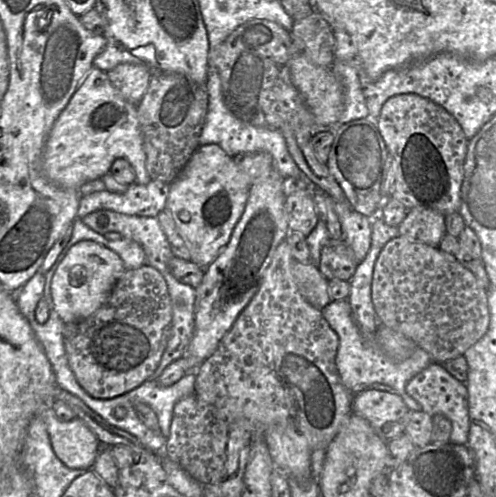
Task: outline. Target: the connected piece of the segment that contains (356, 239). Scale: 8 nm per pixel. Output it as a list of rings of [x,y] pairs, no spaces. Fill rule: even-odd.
[[[335,201],[334,209],[342,228],[343,240],[351,247],[360,264],[371,247],[372,220],[354,211],[349,203]]]

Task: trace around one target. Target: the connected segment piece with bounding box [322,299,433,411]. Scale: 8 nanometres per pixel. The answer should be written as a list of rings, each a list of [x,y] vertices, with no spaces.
[[[348,299],[331,301],[322,309],[322,314],[339,339],[336,355],[336,367],[342,383],[354,395],[365,390],[388,391],[393,388],[401,396],[406,406],[413,411],[421,411],[421,405],[409,396],[405,387],[408,381],[433,362],[433,358],[420,347],[416,347],[410,357],[398,361],[389,357],[381,348],[377,339],[366,339],[352,318]]]

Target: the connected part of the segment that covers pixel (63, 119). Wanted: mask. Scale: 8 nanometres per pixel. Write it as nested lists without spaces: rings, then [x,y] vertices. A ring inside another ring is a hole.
[[[93,66],[59,115],[49,134],[43,153],[43,172],[58,186],[78,191],[84,183],[102,179],[107,175],[117,158],[124,158],[131,164],[135,173],[135,183],[147,184],[151,181],[146,169],[146,154],[137,105],[126,101],[112,86],[107,73]]]

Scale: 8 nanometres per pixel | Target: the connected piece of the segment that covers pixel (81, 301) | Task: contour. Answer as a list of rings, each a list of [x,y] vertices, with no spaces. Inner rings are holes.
[[[80,241],[71,247],[51,283],[54,308],[63,323],[77,323],[92,315],[109,299],[116,282],[125,270],[119,256],[98,243]]]

